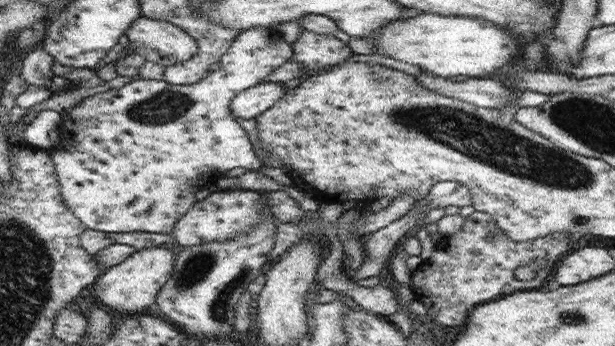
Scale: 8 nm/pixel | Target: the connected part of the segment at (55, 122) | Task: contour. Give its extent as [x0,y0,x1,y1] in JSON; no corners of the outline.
[24,110,61,151]

